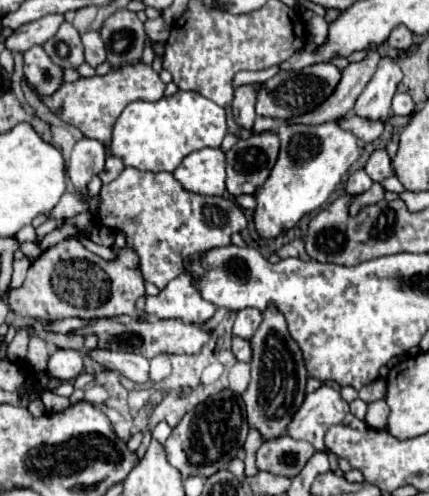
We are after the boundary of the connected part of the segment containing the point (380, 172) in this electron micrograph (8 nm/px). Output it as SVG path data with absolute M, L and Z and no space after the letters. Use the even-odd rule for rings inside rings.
M376 150L368 164L366 164L366 174L374 180L374 182L380 182L388 176L392 176L392 168L390 168L390 158L388 158L388 152L386 150Z

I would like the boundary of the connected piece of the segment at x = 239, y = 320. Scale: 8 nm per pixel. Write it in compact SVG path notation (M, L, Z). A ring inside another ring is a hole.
M244 308L236 314L232 334L238 336L238 338L244 338L244 340L250 340L252 334L256 332L256 328L260 326L260 322L262 322L262 312L260 310Z

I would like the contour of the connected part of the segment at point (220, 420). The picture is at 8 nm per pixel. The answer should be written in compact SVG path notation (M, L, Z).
M222 390L218 392L218 396L198 404L192 412L188 412L172 430L164 448L168 452L170 464L176 466L184 476L190 474L208 476L228 466L228 462L236 456L238 448L244 444L246 434L248 422L244 414L242 396L232 390Z

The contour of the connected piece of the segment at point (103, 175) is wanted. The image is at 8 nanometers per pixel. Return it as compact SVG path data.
M108 150L108 152L106 152L106 166L104 166L104 170L102 170L98 176L100 176L100 180L102 180L104 184L108 184L108 182L112 182L122 170L124 170L122 160L116 158L116 156Z

